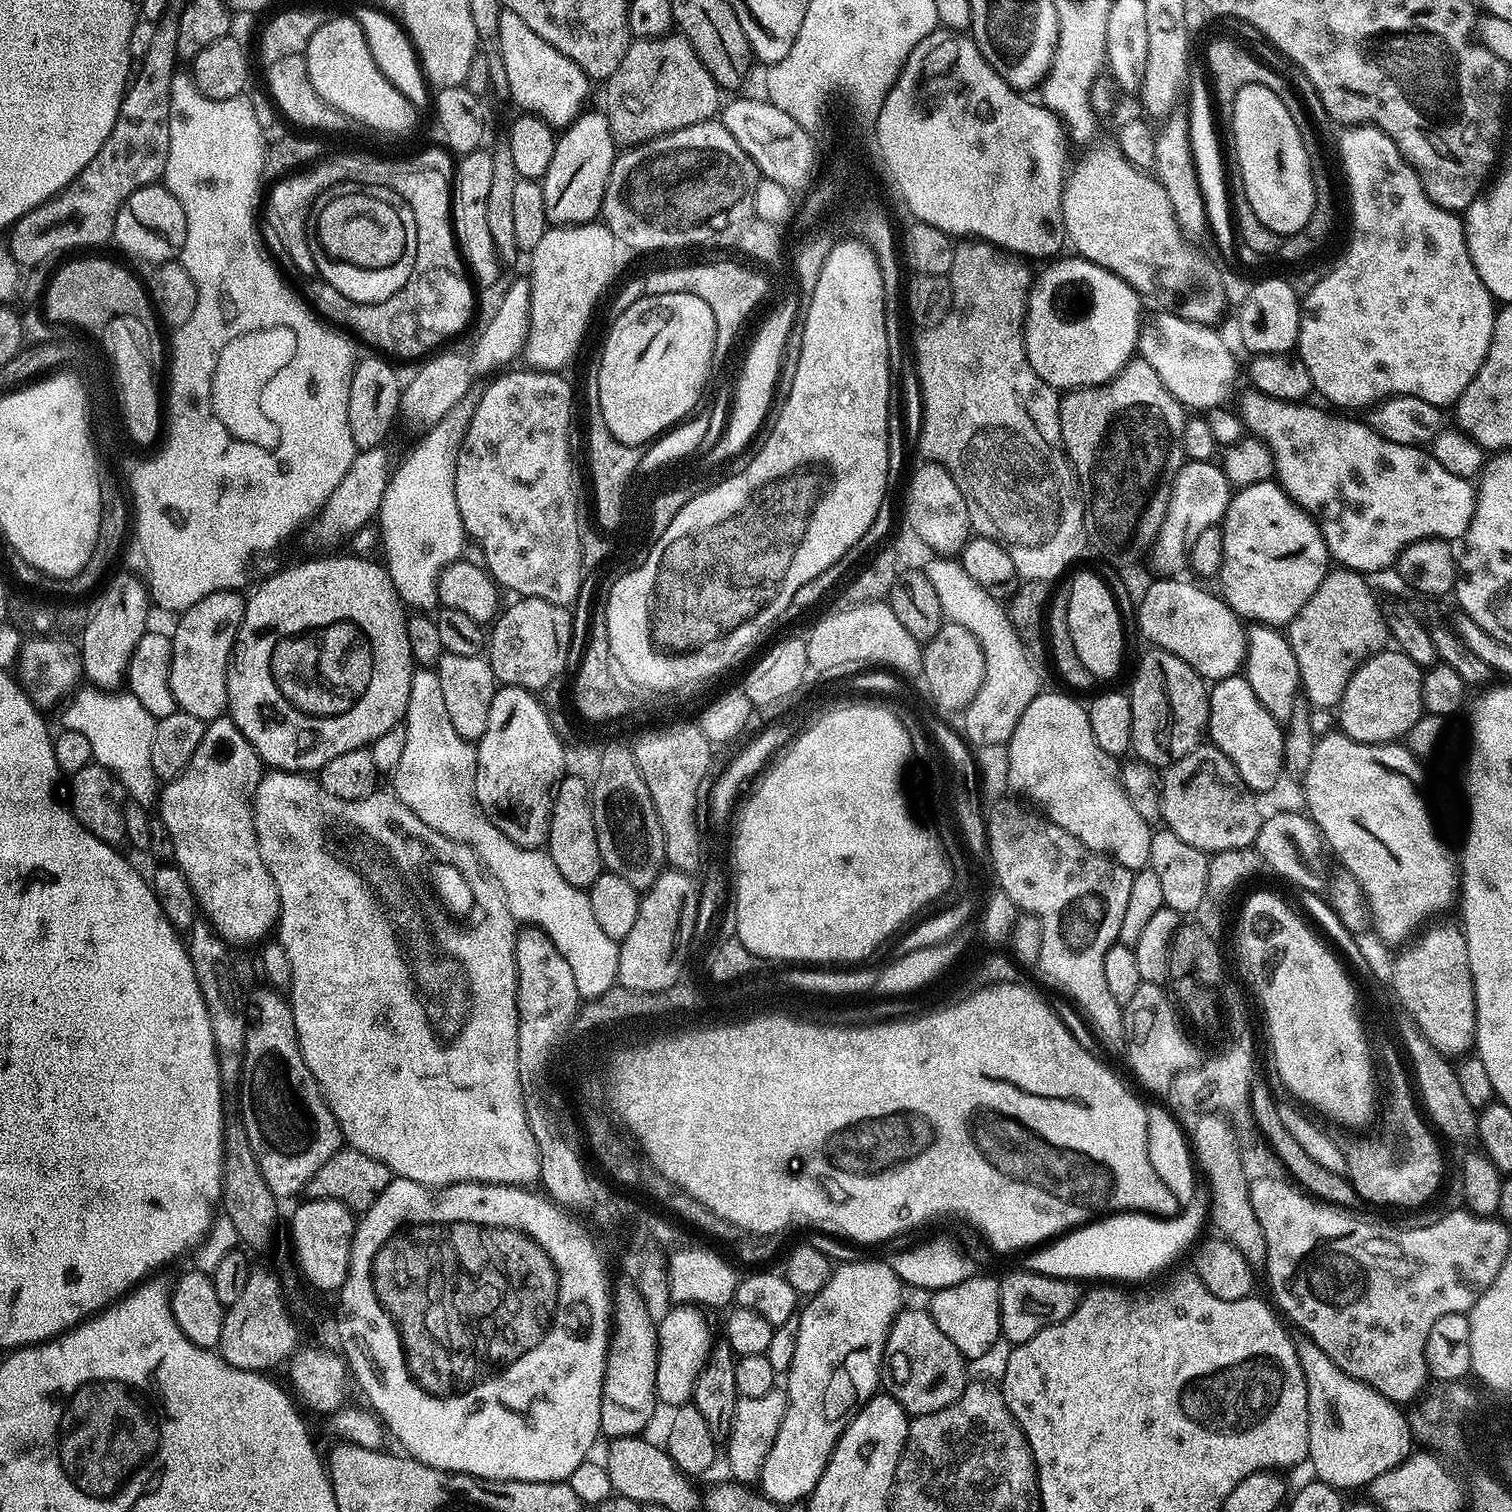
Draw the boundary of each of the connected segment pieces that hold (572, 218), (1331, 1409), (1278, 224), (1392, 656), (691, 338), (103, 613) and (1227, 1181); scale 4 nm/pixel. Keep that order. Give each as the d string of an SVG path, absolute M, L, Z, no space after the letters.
M585 111L559 133L554 146L554 158L550 158L550 170L546 170L542 181L549 225L586 224L601 215L604 191L617 155L618 145L612 139L608 117L603 111Z
M1301 1339L1296 1345L1296 1353L1308 1387L1308 1460L1316 1471L1313 1472L1315 1479L1337 1490L1356 1488L1359 1484L1360 1487L1366 1486L1378 1478L1378 1474L1398 1468L1403 1460L1408 1459L1414 1443L1407 1415L1397 1405L1378 1390L1343 1372L1314 1341Z
M1242 84L1232 99L1232 144L1234 155L1242 172L1242 185L1246 190L1246 198L1250 200L1250 210L1254 210L1256 220L1262 222L1270 230L1274 230L1283 238L1292 236L1302 230L1310 221L1315 206L1315 186L1311 178L1310 158L1307 157L1303 145L1300 127L1295 124L1286 110L1285 97L1274 90L1257 84Z
M1399 650L1374 654L1350 678L1338 705L1338 728L1344 735L1360 744L1391 744L1407 737L1408 731L1425 715L1422 702L1422 669Z
M694 294L641 296L641 300L632 300L615 317L616 321L604 340L604 349L600 352L600 369L596 372L596 400L600 403L599 414L610 414L615 436L621 436L627 444L644 446L648 444L644 436L656 440L680 424L701 403L705 395L707 370L710 368L709 353L716 345L716 327L714 318L708 316L709 308L704 308L702 298Z
M136 576L114 577L108 585L103 585L104 593L96 609L91 609L88 624L79 637L78 647L83 679L93 688L116 690L125 683L134 646L138 646L144 633L149 631L150 592L145 581L141 577L140 580Z
M1204 1114L1200 1121L1190 1130L1190 1148L1194 1153L1195 1163L1199 1171L1204 1171L1204 1180L1208 1183L1210 1199L1210 1220L1216 1223L1221 1237L1242 1254L1248 1265L1263 1265L1266 1258L1266 1234L1262 1234L1262 1226L1258 1226L1258 1218L1254 1218L1254 1206L1250 1206L1250 1179L1243 1169L1240 1157L1240 1146L1237 1133L1227 1119L1217 1114Z

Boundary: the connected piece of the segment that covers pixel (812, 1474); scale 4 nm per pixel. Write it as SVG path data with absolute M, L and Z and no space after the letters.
M879 1258L840 1262L833 1267L832 1277L826 1282L826 1286L822 1286L822 1290L818 1290L805 1303L808 1305L805 1306L804 1313L803 1308L799 1313L798 1346L794 1346L794 1362L786 1373L788 1409L758 1481L759 1487L764 1487L761 1488L763 1495L775 1504L787 1506L795 1500L811 1496L818 1486L818 1478L822 1478L828 1460L832 1457L834 1446L848 1428L848 1421L866 1401L877 1395L878 1385L882 1380L884 1347L892 1324L902 1311L900 1288L902 1289L900 1277L889 1264Z

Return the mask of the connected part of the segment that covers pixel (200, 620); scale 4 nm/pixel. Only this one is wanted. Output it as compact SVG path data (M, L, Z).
M236 590L215 592L179 613L176 629L171 629L172 661L170 662L170 690L176 699L176 707L194 718L211 722L225 715L228 710L228 661L232 658L232 648L236 644L236 635L242 626L245 597Z

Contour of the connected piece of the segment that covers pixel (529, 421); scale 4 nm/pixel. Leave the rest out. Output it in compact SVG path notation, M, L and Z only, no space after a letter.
M505 371L500 374L505 374L505 376L498 377L492 385L487 385L483 389L481 401L478 402L477 410L474 411L474 416L462 441L462 448L458 452L454 493L465 533L471 539L472 536L476 539L476 544L480 547L481 554L484 555L483 567L501 589L509 588L510 591L516 592L512 594L520 598L533 596L534 598L542 598L546 602L572 606L579 598L579 592L582 589L580 574L585 571L578 538L578 514L581 509L576 505L576 488L572 485L572 448L568 445L568 431L572 428L572 388L560 377L563 375L556 372L523 371Z

